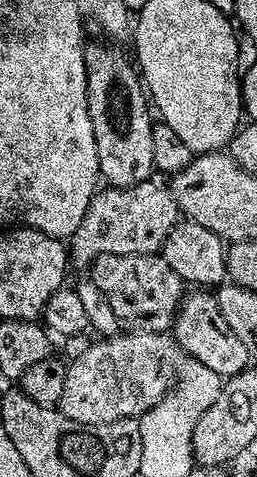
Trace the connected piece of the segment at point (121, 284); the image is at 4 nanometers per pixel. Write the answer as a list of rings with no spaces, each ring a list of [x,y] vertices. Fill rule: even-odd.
[[[160,254],[146,256],[102,256],[97,258],[90,267],[90,280],[102,292],[103,302],[110,304],[112,315],[120,321],[121,327],[131,328],[138,334],[159,334],[168,332],[175,327],[176,313],[186,296],[186,283],[166,264]]]

